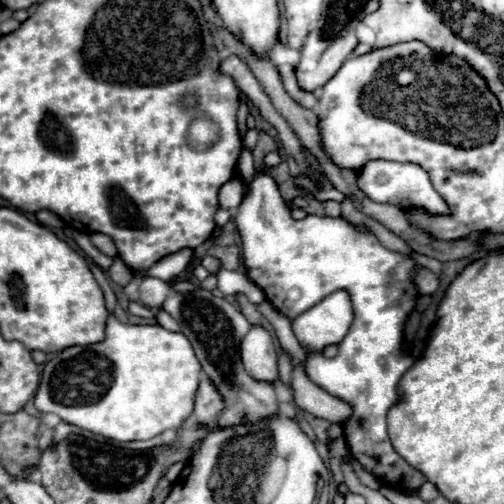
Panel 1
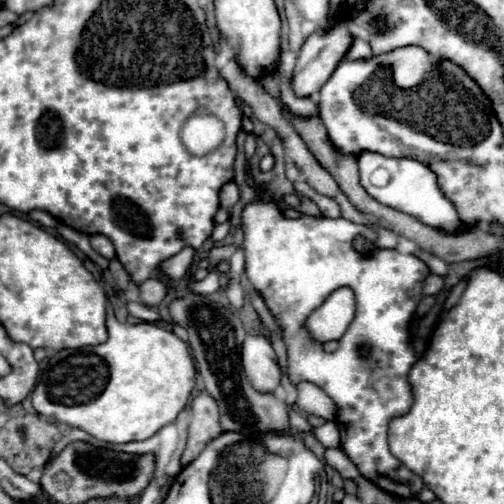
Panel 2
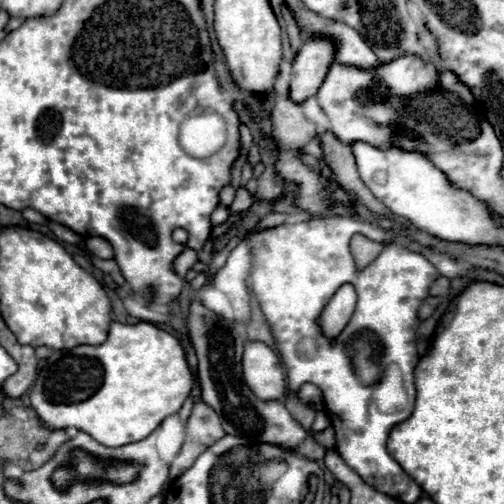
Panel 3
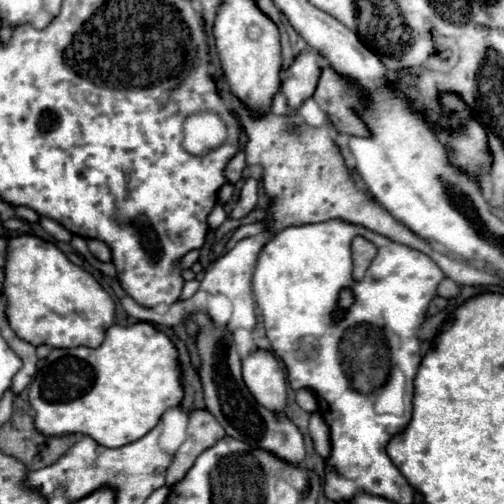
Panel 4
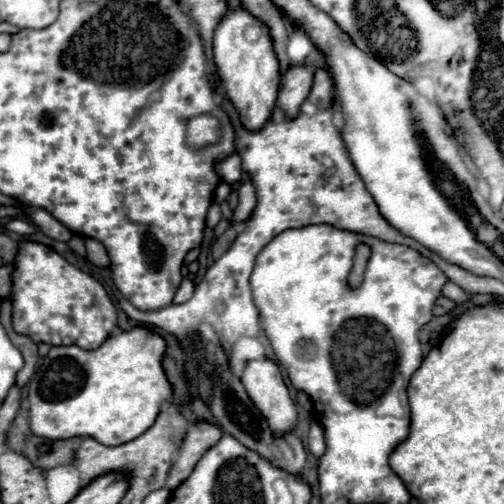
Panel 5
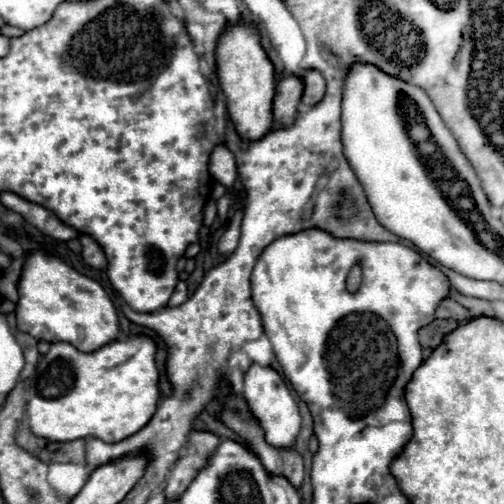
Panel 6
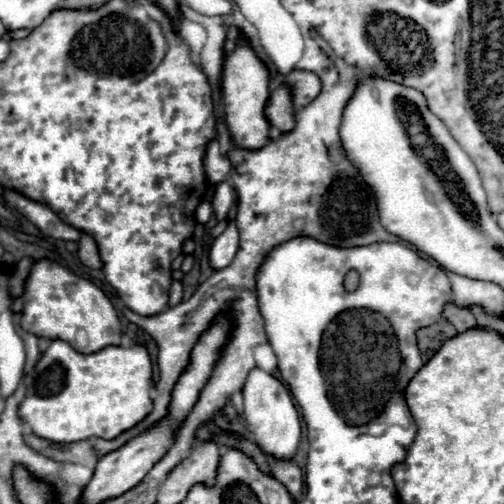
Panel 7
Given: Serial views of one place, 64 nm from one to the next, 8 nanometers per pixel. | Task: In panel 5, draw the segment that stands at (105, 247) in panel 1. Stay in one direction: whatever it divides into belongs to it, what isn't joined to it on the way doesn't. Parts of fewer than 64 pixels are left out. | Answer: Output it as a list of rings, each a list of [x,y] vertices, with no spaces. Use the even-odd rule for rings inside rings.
[[[85,238],[85,247],[92,264],[96,264],[96,266],[108,266],[110,264],[108,252],[106,252],[106,248],[98,240]]]

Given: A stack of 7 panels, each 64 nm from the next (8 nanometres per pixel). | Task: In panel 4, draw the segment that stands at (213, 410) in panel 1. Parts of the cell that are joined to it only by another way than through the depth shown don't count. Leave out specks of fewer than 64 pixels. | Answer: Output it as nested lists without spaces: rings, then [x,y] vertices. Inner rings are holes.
[[[192,410],[188,418],[188,436],[184,444],[174,454],[174,460],[166,472],[166,486],[176,484],[186,476],[186,472],[192,468],[194,460],[210,446],[214,446],[220,438],[226,436],[224,428],[220,428],[220,422],[208,412],[208,410]]]

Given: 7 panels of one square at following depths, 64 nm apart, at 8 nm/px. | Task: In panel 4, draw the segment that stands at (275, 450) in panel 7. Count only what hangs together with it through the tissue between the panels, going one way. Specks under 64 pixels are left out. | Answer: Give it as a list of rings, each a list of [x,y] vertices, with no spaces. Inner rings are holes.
[[[258,348],[250,352],[242,360],[242,376],[258,404],[286,414],[286,374],[270,350]]]

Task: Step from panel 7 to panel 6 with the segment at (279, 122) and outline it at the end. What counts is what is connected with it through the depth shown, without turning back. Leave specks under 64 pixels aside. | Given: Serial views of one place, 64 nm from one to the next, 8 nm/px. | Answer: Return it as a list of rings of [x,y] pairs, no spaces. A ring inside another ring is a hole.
[[[300,74],[284,76],[278,82],[274,98],[274,118],[280,124],[292,124],[292,120],[296,120],[296,108],[300,104],[302,94],[304,94],[304,82]]]

